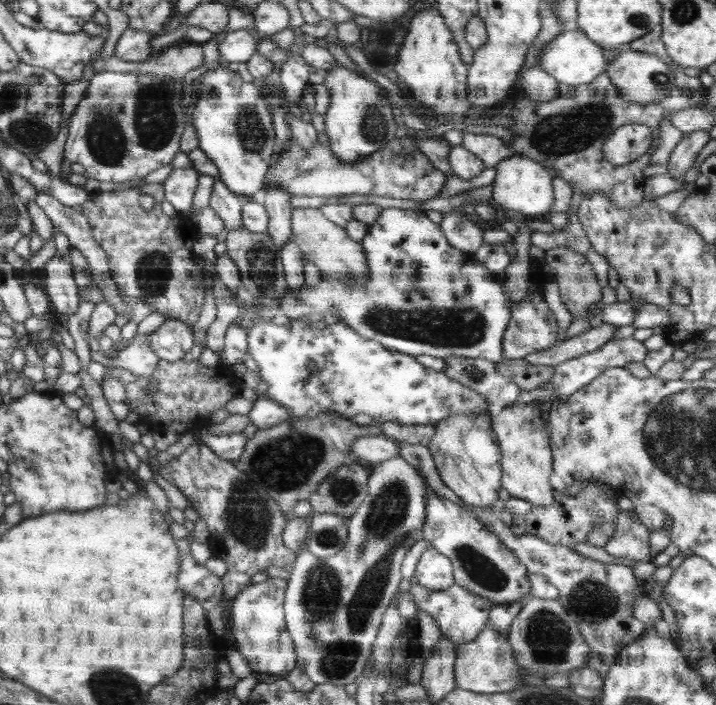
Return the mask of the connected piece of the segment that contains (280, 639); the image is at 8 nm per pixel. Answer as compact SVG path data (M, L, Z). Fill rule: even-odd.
M269 577L266 582L252 583L232 601L230 622L235 648L256 674L266 672L285 677L297 666L295 646L285 629L283 604L286 588L287 581L284 578Z

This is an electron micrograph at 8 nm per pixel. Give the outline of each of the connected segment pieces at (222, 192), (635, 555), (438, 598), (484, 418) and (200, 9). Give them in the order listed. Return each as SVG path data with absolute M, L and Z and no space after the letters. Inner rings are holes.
M214 177L214 179L216 179L216 184L212 188L209 207L223 221L227 231L238 230L240 226L243 226L241 211L245 202L243 198L228 190L219 177Z
M588 478L587 482L597 484L604 489L608 497L616 504L618 514L616 516L616 528L610 536L606 552L613 557L624 557L632 561L648 563L651 560L651 549L649 546L649 534L646 526L632 517L632 513L624 511L617 504L617 496L609 484Z
M454 584L451 588L444 591L428 591L422 586L412 586L410 589L414 595L414 603L418 611L424 611L432 615L438 626L440 626L441 635L444 635L452 641L456 647L468 643L478 636L478 633L487 626L487 621L494 604L482 596L470 593L466 588Z
M486 411L486 415L466 413L446 417L446 419L440 420L434 425L436 432L432 439L430 439L430 444L427 447L430 449L442 482L450 488L450 490L454 491L464 503L468 503L468 505L472 505L472 507L490 509L495 500L499 498L498 494L496 494L499 490L490 488L490 486L482 480L482 476L480 476L478 470L474 468L474 462L470 460L470 456L464 454L464 442L462 442L464 436L466 436L470 430L484 426L482 422L491 424L491 415L488 411Z
M209 2L198 4L192 12L174 30L167 30L164 34L166 43L170 45L180 39L188 27L205 28L213 34L218 34L225 30L228 24L228 7L220 2Z

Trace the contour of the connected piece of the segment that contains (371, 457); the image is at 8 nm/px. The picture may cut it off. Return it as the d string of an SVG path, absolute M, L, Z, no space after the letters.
M386 435L363 436L352 443L351 458L364 460L372 465L400 454L398 441Z

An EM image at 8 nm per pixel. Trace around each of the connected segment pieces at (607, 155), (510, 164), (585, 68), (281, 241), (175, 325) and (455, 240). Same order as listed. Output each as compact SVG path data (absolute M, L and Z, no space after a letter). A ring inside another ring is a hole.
M626 124L615 130L603 145L604 158L614 165L627 165L651 148L652 134L640 124Z
M515 155L501 160L496 166L496 176L492 184L492 204L496 207L523 213L524 216L544 215L554 201L553 177L549 170L534 160Z
M564 30L554 39L546 41L540 47L537 67L550 74L550 77L553 77L558 83L564 83L567 86L587 84L600 74L604 74L607 69L602 47L590 40L582 31L577 30Z
M270 188L260 196L269 219L265 232L278 249L290 242L292 236L291 215L294 209L290 206L290 197L282 188Z
M168 319L148 336L150 347L158 359L168 364L182 361L195 343L194 325Z
M462 209L455 210L446 214L443 214L444 218L440 222L440 228L444 233L444 236L448 239L451 245L458 249L462 249L466 254L474 254L483 243L483 231L475 223L471 222L471 218L466 215Z

